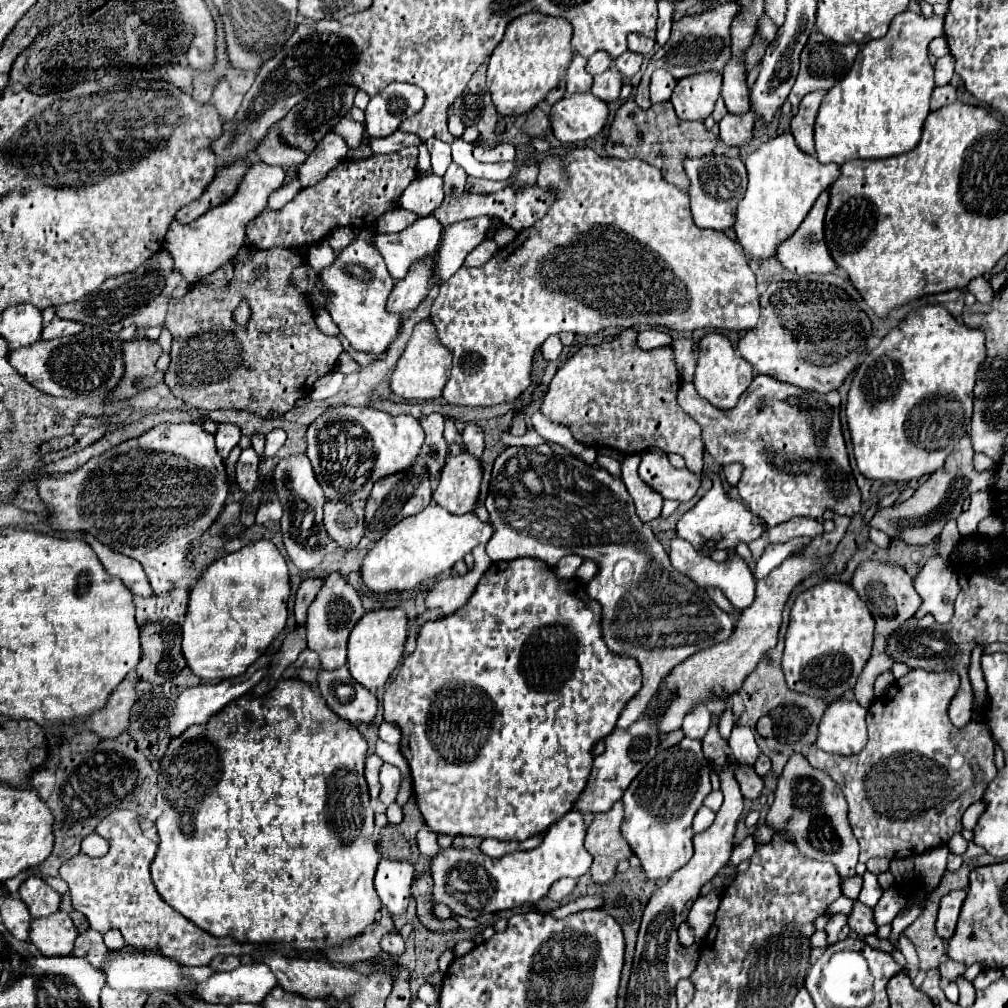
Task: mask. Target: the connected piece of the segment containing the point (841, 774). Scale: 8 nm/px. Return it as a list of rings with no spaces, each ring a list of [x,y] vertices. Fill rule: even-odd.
[[[923,668],[911,670],[899,678],[883,696],[875,698],[867,712],[869,742],[861,754],[839,756],[827,754],[817,746],[807,752],[807,760],[813,768],[827,772],[841,788],[849,804],[849,824],[859,840],[859,862],[871,858],[907,858],[919,856],[927,848],[945,846],[953,834],[963,830],[963,812],[979,800],[989,782],[997,776],[993,762],[993,738],[985,724],[969,724],[965,730],[957,730],[949,722],[949,704],[959,690],[957,672],[927,672]]]

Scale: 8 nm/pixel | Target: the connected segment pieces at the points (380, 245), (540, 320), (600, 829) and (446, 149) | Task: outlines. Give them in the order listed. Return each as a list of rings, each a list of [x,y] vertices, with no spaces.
[[[433,216],[419,218],[415,224],[395,234],[379,234],[371,236],[373,246],[383,256],[389,274],[399,280],[405,278],[409,266],[415,260],[431,256],[441,242],[441,224]]]
[[[577,148],[571,150],[563,158],[553,158],[547,156],[541,166],[539,166],[539,186],[553,186],[559,192],[557,202],[551,206],[549,214],[535,222],[531,228],[521,230],[517,238],[501,248],[485,266],[481,268],[461,268],[453,278],[441,284],[439,296],[435,298],[431,306],[431,322],[437,326],[437,334],[441,344],[453,354],[453,364],[451,364],[451,378],[443,388],[443,398],[447,404],[453,406],[497,406],[505,402],[515,402],[525,388],[531,384],[531,368],[533,368],[533,354],[535,348],[545,342],[547,336],[551,334],[561,334],[561,332],[573,332],[573,334],[597,334],[601,330],[625,330],[631,326],[653,326],[653,328],[669,328],[677,332],[691,332],[697,328],[723,328],[723,330],[733,330],[745,334],[747,330],[753,330],[760,316],[760,303],[755,290],[755,274],[751,272],[745,254],[741,252],[743,248],[731,240],[727,234],[715,234],[713,230],[701,230],[695,226],[691,218],[691,208],[689,208],[689,196],[681,190],[677,190],[673,184],[665,182],[661,172],[641,160],[617,160],[617,158],[603,158],[591,148]]]
[[[617,802],[613,810],[605,814],[597,814],[593,824],[587,828],[585,848],[593,856],[591,878],[597,884],[607,884],[617,874],[617,864],[621,860],[629,860],[633,856],[629,844],[621,838],[621,820],[623,820],[623,804]]]
[[[429,138],[425,142],[425,146],[427,146],[429,154],[431,154],[433,172],[437,176],[443,176],[445,170],[449,168],[449,164],[451,164],[451,146],[445,144],[445,142],[441,142],[441,140],[437,140],[437,138]]]

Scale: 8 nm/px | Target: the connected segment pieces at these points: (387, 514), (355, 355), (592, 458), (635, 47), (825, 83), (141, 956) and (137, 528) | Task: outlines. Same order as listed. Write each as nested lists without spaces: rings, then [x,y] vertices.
[[[415,462],[415,466],[405,470],[405,474],[395,474],[395,476],[383,478],[381,482],[375,482],[375,486],[371,490],[371,496],[367,500],[367,506],[365,506],[367,536],[369,538],[385,536],[391,526],[401,522],[405,516],[411,516],[411,514],[417,514],[417,512],[425,510],[429,506],[429,502],[431,502],[429,476],[425,474],[425,468],[417,462]]]
[[[339,334],[338,336],[341,340],[343,350],[349,353],[349,355],[360,365],[369,365],[377,360],[380,360],[381,358],[385,358],[387,354],[387,351],[383,352],[383,354],[379,354],[379,356],[367,354],[365,352],[357,352],[349,346],[349,342],[342,334]]]
[[[535,412],[531,416],[531,426],[533,430],[547,442],[553,442],[553,444],[559,444],[561,448],[565,448],[569,454],[581,458],[583,462],[587,464],[594,464],[596,462],[597,450],[593,447],[585,446],[581,442],[577,442],[573,436],[571,436],[571,430],[563,424],[557,424],[557,422],[551,422],[547,420],[541,412]]]
[[[639,32],[629,34],[627,42],[629,42],[629,50],[637,52],[637,54],[649,54],[653,50],[653,46],[655,46],[655,40],[651,40],[651,38],[647,38],[647,36],[639,34]]]
[[[813,32],[809,42],[807,42],[807,46],[805,46],[805,50],[801,52],[801,72],[797,76],[795,86],[791,88],[791,94],[789,94],[789,102],[793,106],[793,114],[799,108],[799,102],[801,102],[801,98],[805,94],[815,92],[815,90],[831,90],[837,84],[837,80],[849,72],[849,68],[855,62],[857,52],[859,52],[857,44],[843,46],[843,44],[827,40],[821,32]]]
[[[117,950],[111,952],[115,954],[115,958],[105,966],[107,972],[107,984],[111,988],[117,990],[145,990],[145,992],[153,992],[153,990],[163,990],[167,994],[173,994],[175,990],[185,990],[187,994],[193,994],[193,982],[185,980],[179,974],[179,962],[173,958],[163,956],[161,952],[143,952],[143,950],[135,950],[135,954],[129,954],[125,950]]]
[[[195,422],[181,424],[157,424],[145,434],[125,440],[119,446],[91,458],[75,472],[49,474],[37,478],[37,490],[41,502],[47,506],[49,526],[57,532],[87,532],[113,552],[125,554],[137,560],[155,594],[169,594],[177,590],[177,580],[187,574],[199,578],[193,568],[191,548],[219,518],[227,500],[227,474],[223,458],[215,448],[215,436],[205,432]]]

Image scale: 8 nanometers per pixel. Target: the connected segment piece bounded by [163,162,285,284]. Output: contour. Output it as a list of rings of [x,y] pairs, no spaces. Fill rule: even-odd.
[[[255,162],[249,166],[245,180],[241,182],[237,194],[225,202],[225,206],[217,206],[197,218],[191,224],[179,224],[177,220],[171,220],[167,236],[163,246],[169,250],[175,262],[175,270],[183,276],[185,282],[193,284],[217,270],[223,262],[229,258],[235,258],[237,250],[245,242],[245,226],[249,220],[253,220],[257,214],[261,214],[267,208],[267,198],[269,194],[279,188],[285,180],[285,170],[279,166],[267,166],[263,162]]]

